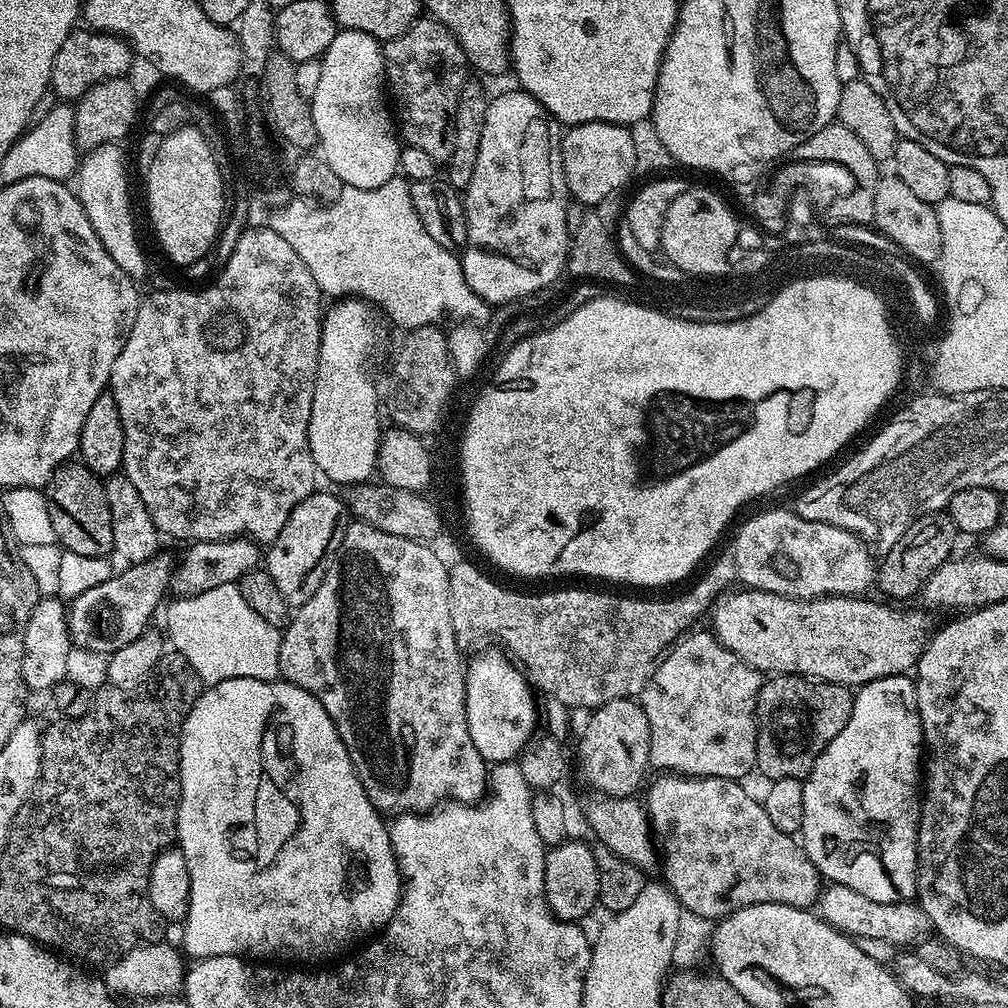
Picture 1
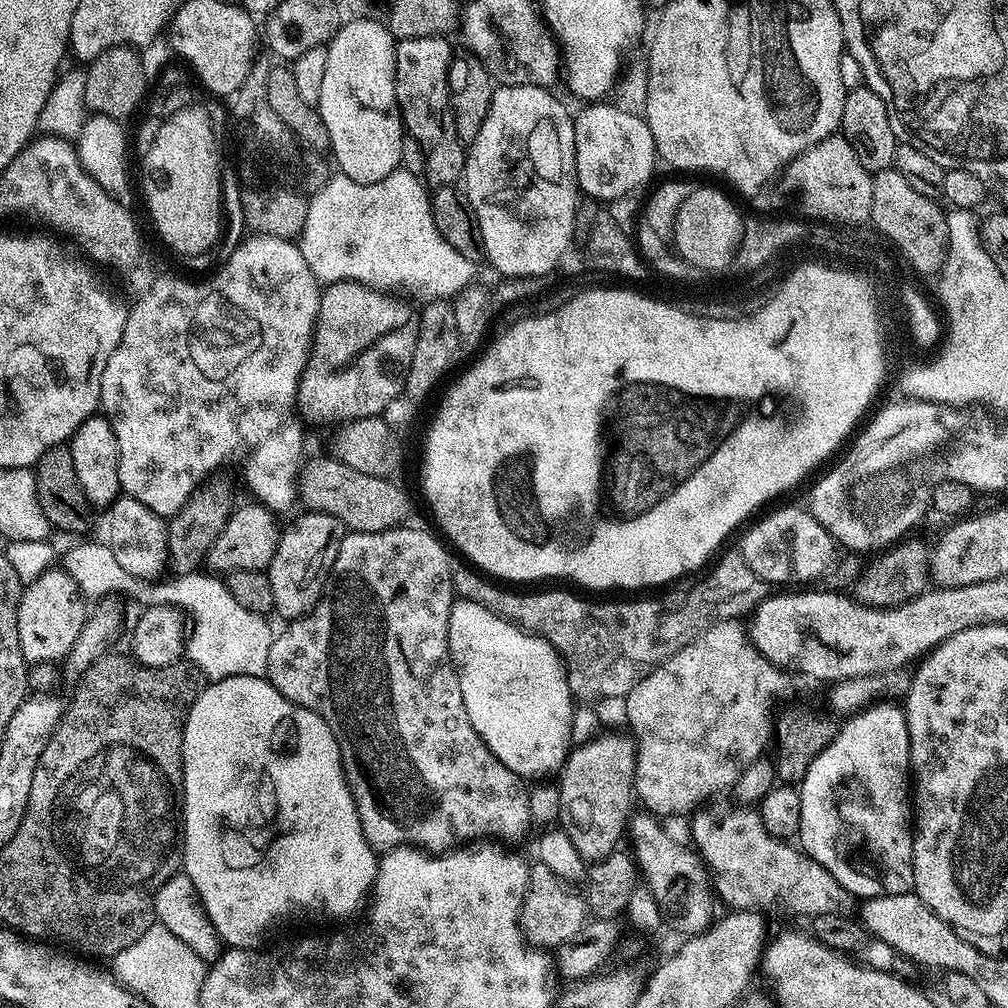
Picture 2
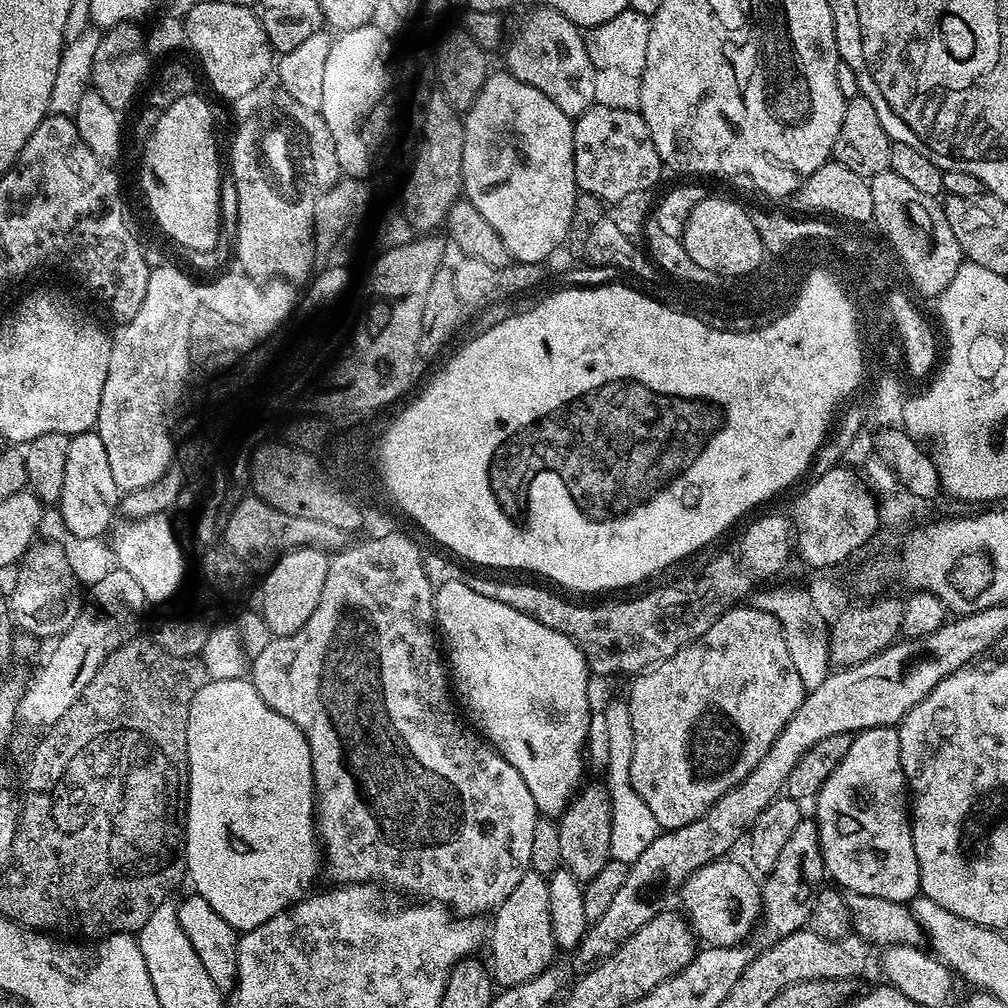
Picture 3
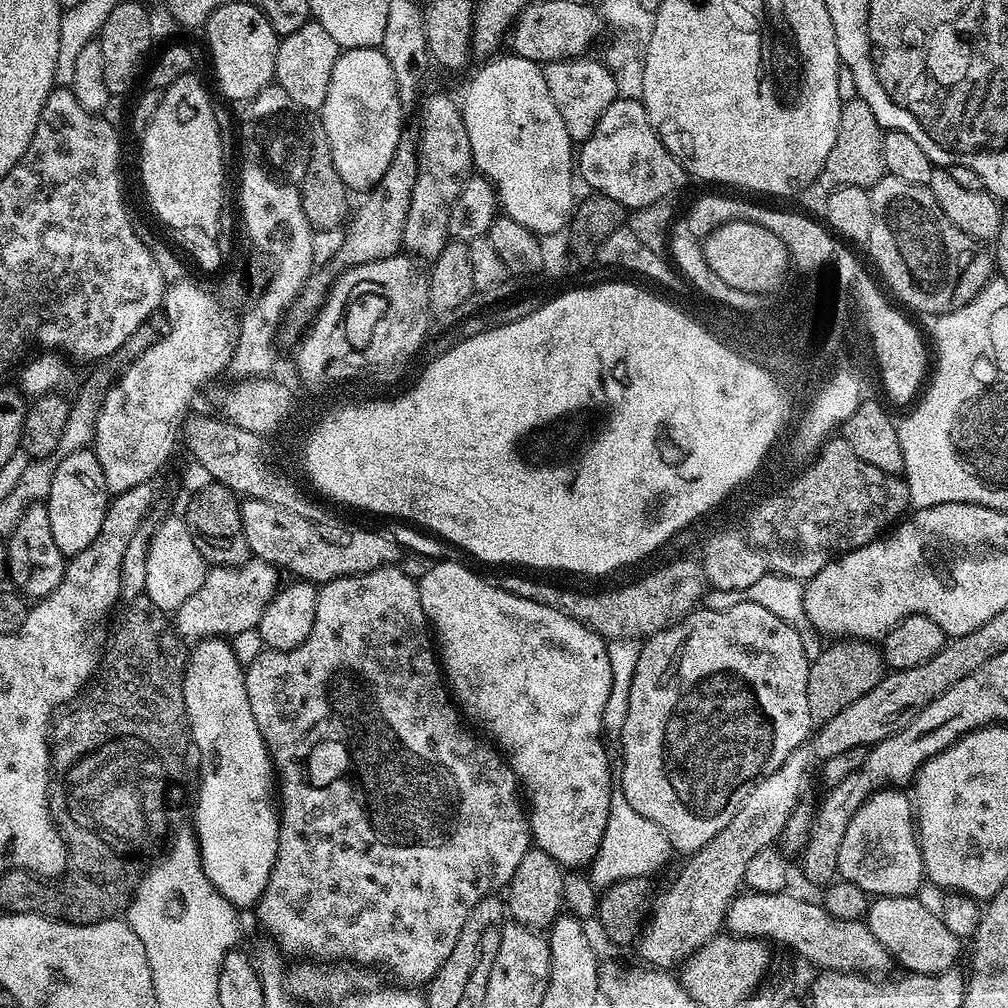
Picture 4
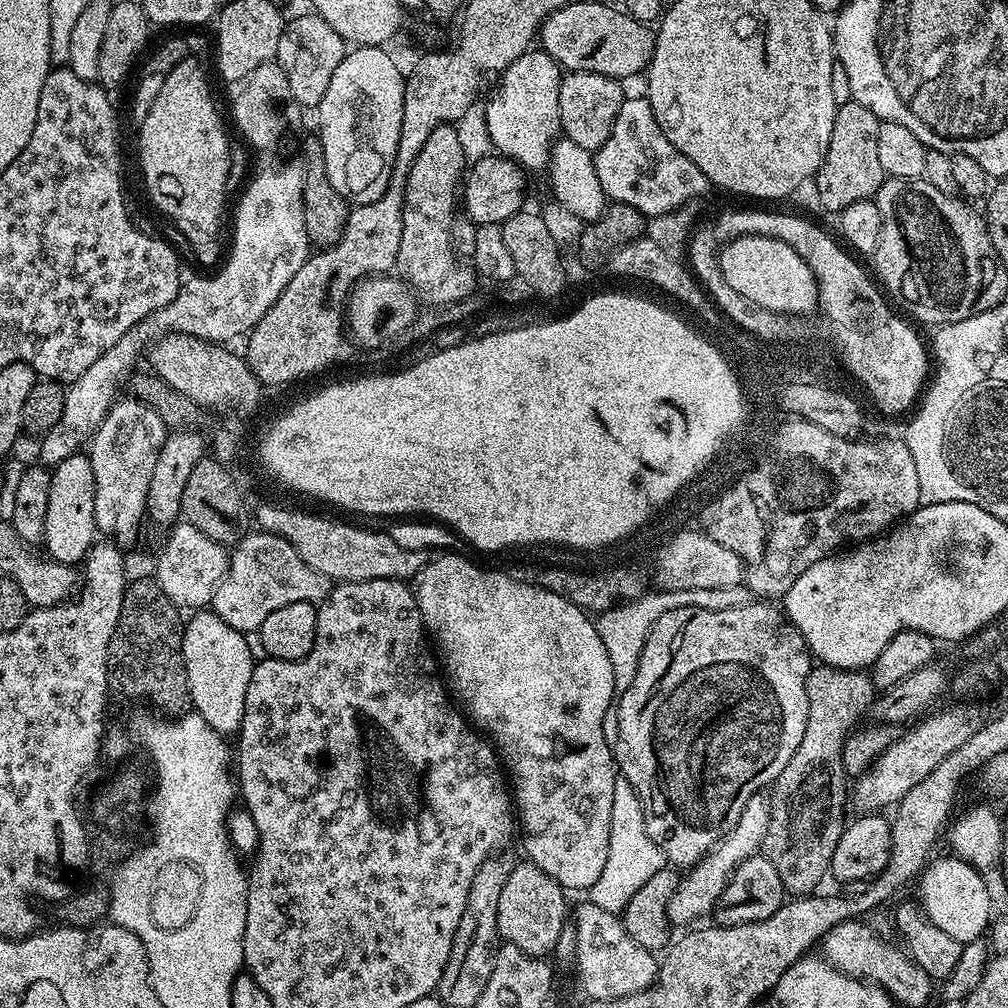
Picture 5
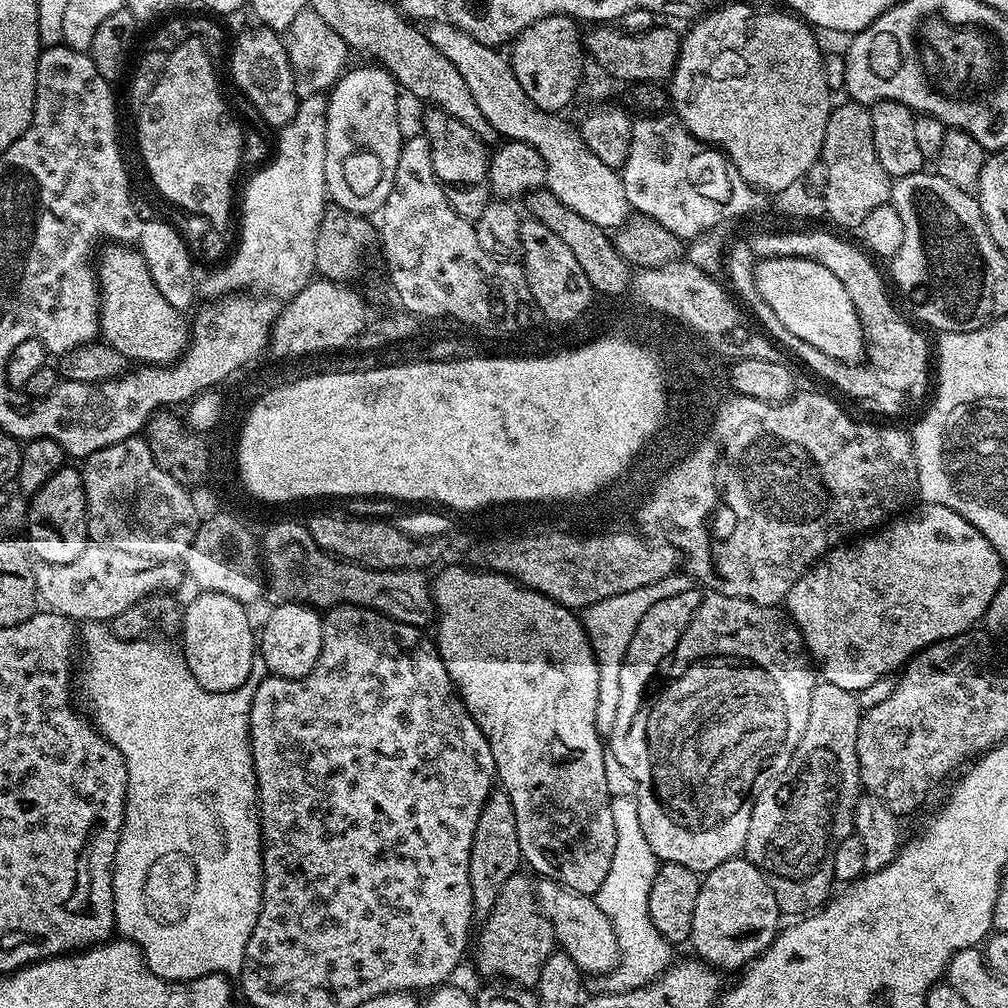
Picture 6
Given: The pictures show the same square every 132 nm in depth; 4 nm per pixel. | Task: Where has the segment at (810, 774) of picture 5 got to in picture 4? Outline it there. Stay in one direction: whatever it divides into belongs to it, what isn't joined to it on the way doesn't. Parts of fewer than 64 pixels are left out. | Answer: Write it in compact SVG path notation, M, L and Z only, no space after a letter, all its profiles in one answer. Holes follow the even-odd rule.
M836 638L829 648L811 657L806 678L806 703L810 705L813 721L823 722L834 718L850 702L858 702L862 694L874 690L886 675L883 651L873 641L855 638Z

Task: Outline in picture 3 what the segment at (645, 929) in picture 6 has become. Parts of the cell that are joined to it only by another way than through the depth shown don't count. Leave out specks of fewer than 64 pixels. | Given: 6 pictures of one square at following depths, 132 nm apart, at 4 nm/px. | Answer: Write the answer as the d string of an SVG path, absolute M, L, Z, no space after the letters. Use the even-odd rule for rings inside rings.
M625 699L612 701L602 710L606 716L609 729L609 762L605 769L604 782L611 794L612 818L611 818L611 854L613 860L624 863L632 863L637 860L650 846L660 833L660 827L654 814L646 802L633 788L630 782L630 761L634 754L634 728L630 717L630 710Z

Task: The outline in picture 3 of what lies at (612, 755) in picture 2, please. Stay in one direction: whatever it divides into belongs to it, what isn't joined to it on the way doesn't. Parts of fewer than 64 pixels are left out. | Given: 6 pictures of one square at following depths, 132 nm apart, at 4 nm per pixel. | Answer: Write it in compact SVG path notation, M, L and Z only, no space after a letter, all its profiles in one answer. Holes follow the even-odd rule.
M585 783L572 797L571 804L558 820L558 843L562 849L561 865L581 882L594 878L594 874L598 874L598 870L602 870L602 866L606 866L606 862L612 859L611 794L603 783L587 784Z

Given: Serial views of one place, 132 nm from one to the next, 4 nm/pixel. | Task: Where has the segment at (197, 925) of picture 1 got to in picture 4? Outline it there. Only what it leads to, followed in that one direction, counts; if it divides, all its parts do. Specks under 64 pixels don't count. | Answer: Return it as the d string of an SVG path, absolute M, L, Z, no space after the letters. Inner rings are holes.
M209 638L199 641L188 653L188 665L184 671L184 697L186 698L186 714L190 740L194 745L194 752L200 755L200 793L196 796L196 833L194 839L200 846L200 864L204 868L206 878L215 886L216 890L224 895L237 910L251 909L260 903L260 895L266 890L266 882L270 872L274 870L274 862L278 854L278 838L280 837L280 813L278 800L274 795L274 765L272 757L268 755L268 747L258 730L258 722L254 722L254 714L250 714L250 698L246 698L244 685L244 668L235 657L231 643L224 638Z

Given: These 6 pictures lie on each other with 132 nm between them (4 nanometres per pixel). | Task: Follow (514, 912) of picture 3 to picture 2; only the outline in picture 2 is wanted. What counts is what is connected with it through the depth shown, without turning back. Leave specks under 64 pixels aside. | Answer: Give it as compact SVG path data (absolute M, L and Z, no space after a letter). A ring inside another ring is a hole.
M539 862L533 863L528 870L528 885L520 906L519 923L520 931L531 947L537 950L555 950L573 940L584 927L586 905L583 895L558 879L554 870Z

